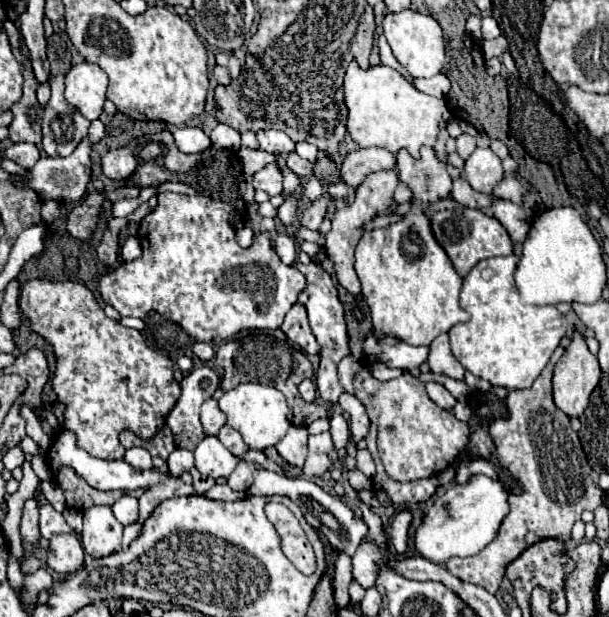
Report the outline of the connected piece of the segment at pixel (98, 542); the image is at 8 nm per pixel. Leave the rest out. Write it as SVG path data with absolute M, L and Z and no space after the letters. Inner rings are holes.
M93 506L83 512L83 548L89 556L101 558L121 550L123 526L109 506Z

